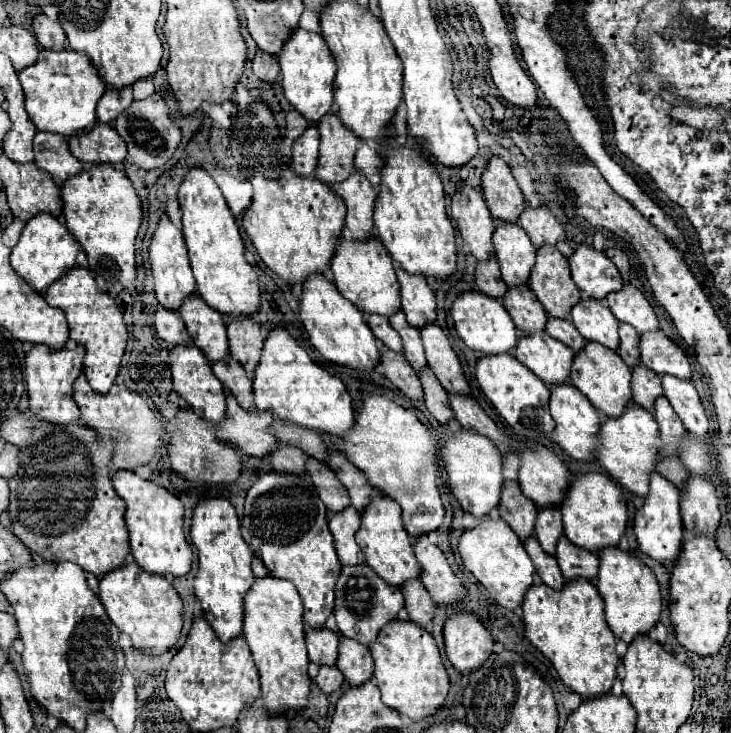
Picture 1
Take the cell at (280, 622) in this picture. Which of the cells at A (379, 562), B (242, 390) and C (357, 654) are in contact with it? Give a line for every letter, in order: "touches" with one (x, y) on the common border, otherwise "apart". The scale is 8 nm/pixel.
A: apart
B: apart
C: apart

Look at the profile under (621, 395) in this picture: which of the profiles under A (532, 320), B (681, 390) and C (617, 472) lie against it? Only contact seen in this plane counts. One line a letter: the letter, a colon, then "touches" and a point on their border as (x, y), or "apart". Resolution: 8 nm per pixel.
A: apart
B: apart
C: touches (620, 413)

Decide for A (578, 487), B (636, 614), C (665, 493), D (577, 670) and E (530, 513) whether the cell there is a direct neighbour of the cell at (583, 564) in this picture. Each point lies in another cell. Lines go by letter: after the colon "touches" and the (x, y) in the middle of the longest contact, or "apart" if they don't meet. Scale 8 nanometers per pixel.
A: touches (578, 544)
B: touches (597, 566)
C: apart
D: touches (580, 577)
E: apart

